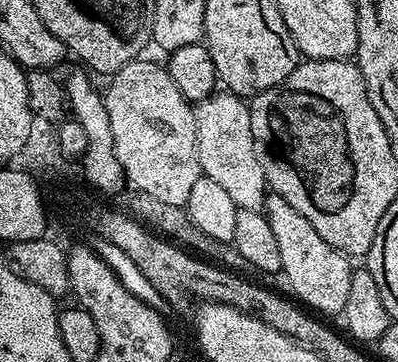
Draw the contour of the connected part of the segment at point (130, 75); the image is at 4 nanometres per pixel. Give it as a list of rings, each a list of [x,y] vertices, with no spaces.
[[[137,59],[111,74],[104,106],[114,131],[114,151],[122,163],[127,184],[133,190],[154,195],[162,203],[187,206],[190,187],[202,176],[196,150],[196,114],[174,87],[163,64]]]

